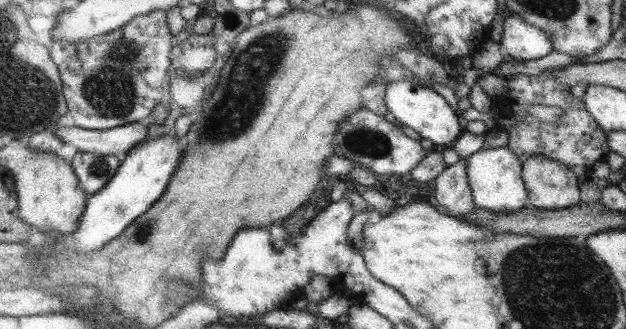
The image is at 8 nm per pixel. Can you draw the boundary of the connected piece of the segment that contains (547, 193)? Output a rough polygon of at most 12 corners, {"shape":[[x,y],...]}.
{"shape":[[542,154],[521,163],[529,206],[580,203],[577,173]]}

